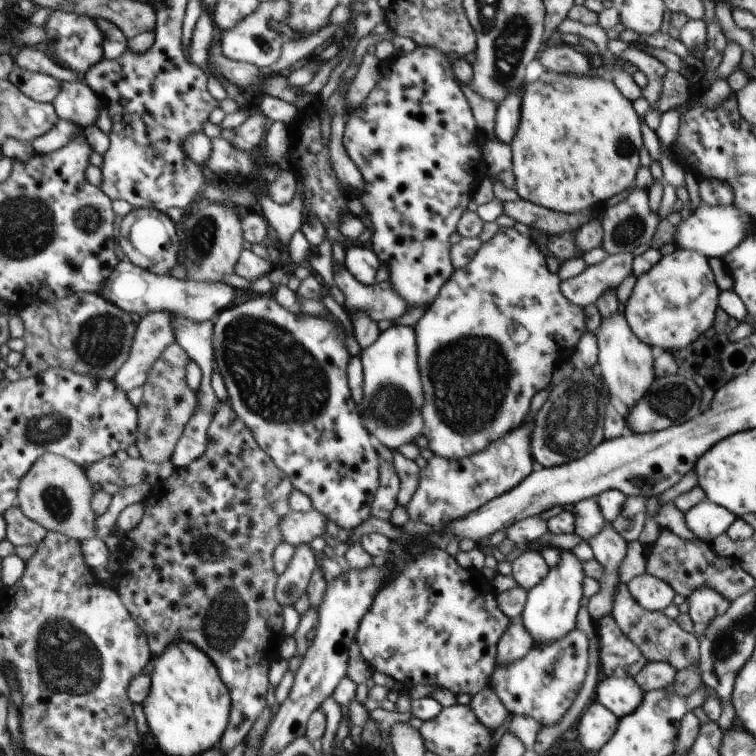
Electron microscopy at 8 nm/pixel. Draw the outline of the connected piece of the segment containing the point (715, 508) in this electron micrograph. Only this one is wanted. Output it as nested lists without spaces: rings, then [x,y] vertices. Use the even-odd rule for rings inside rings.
[[[703,499],[697,506],[684,513],[687,528],[702,541],[712,542],[725,534],[736,521],[736,516],[726,508]]]

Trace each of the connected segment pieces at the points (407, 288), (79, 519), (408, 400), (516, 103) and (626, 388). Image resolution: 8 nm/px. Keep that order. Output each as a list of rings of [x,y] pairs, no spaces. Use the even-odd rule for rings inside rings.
[[[418,46],[413,52],[399,52],[398,56],[386,60],[386,62],[381,62],[381,78],[378,85],[370,92],[366,100],[348,116],[349,120],[346,123],[346,131],[344,133],[344,147],[346,148],[348,157],[352,159],[352,162],[358,167],[364,178],[364,191],[361,194],[362,197],[360,200],[356,203],[356,207],[363,207],[374,224],[374,233],[369,241],[369,246],[376,256],[378,256],[380,263],[388,267],[390,272],[388,281],[391,282],[392,289],[399,295],[398,297],[402,298],[409,305],[407,310],[422,306],[423,304],[428,307],[437,298],[442,286],[451,278],[455,269],[452,267],[449,254],[452,246],[449,242],[450,236],[457,230],[461,215],[464,214],[468,204],[473,200],[472,194],[478,185],[474,183],[474,180],[481,182],[485,178],[488,178],[488,169],[484,166],[484,163],[486,163],[483,157],[484,148],[483,146],[476,146],[476,142],[478,142],[476,133],[477,125],[468,100],[462,93],[459,86],[460,83],[453,74],[451,64],[448,62],[446,54],[436,51],[434,48]],[[480,157],[481,162],[478,165],[479,171],[476,176],[474,174],[474,166],[477,158]]]
[[[45,453],[21,480],[16,506],[45,530],[55,531],[76,541],[96,534],[96,514],[92,508],[92,486],[84,470],[68,458]]]
[[[392,325],[380,337],[373,346],[362,350],[360,354],[363,365],[363,398],[358,408],[362,415],[363,426],[371,435],[390,451],[398,449],[412,440],[419,442],[418,434],[423,430],[423,419],[421,416],[424,405],[424,394],[417,364],[417,341],[414,327]]]
[[[522,92],[507,95],[497,106],[494,135],[500,143],[511,145],[519,128]]]
[[[616,312],[613,316],[602,318],[601,326],[595,331],[597,339],[597,374],[609,395],[617,396],[631,409],[640,401],[652,385],[654,375],[652,350],[632,333],[624,315]]]

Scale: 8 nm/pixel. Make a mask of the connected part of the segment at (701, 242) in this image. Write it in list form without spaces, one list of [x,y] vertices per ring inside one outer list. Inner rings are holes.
[[[702,202],[696,209],[692,209],[690,216],[676,228],[673,242],[676,248],[694,250],[706,258],[722,259],[744,241],[752,228],[749,215],[733,205],[709,206]]]

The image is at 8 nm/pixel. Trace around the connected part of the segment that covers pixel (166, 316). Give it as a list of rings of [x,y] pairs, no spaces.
[[[167,311],[148,314],[140,322],[131,355],[112,378],[112,385],[128,393],[137,387],[143,387],[154,362],[174,342],[176,340],[171,328],[171,314]]]

